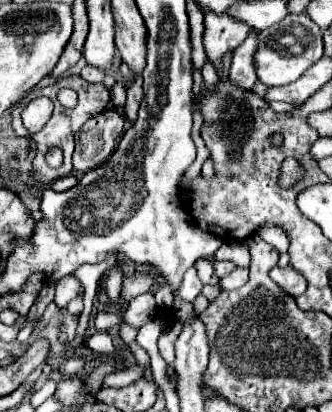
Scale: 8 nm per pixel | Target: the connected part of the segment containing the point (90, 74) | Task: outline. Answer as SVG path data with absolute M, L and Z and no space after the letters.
M87 65L80 73L81 77L90 83L102 83L105 72L93 66Z

